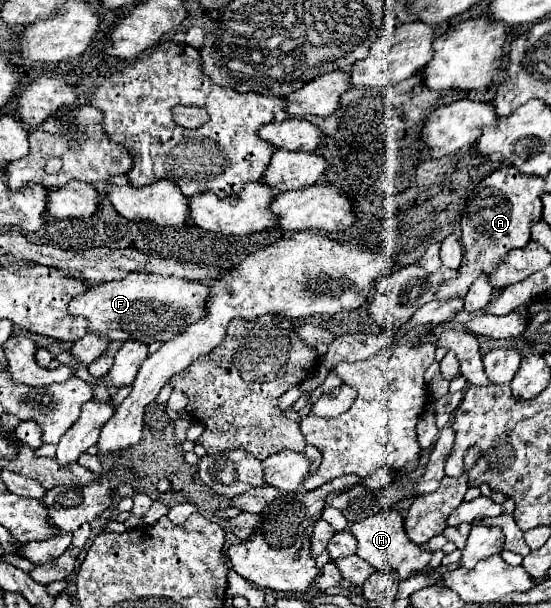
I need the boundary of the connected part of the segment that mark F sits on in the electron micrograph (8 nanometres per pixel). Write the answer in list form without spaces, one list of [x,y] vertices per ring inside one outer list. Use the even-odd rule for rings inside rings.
[[[132,273],[116,283],[100,283],[90,287],[84,295],[72,299],[70,311],[72,315],[86,317],[92,333],[106,335],[112,341],[170,341],[172,337],[184,333],[188,325],[206,317],[204,303],[208,301],[208,293],[208,285],[200,281]]]

